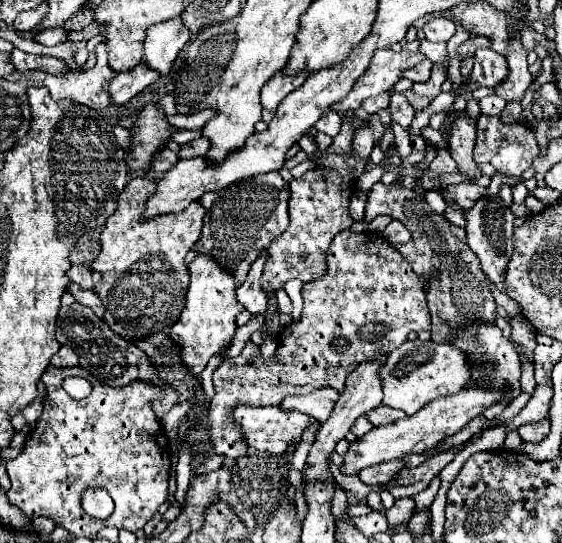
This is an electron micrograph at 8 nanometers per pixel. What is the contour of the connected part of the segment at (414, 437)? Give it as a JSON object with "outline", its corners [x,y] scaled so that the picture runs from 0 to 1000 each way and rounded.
{"outline":[[[827,713],[827,716],[820,716],[817,724],[810,724],[802,731],[781,731],[774,738],[760,742],[760,750],[746,753],[746,761],[738,761],[735,768],[717,768],[717,772],[703,775],[703,779],[664,786],[653,801],[635,805],[628,816],[621,816],[621,831],[614,834],[607,871],[635,875],[642,864],[681,853],[681,849],[714,845],[714,842],[731,838],[731,834],[746,838],[746,834],[774,823],[778,816],[785,816],[792,805],[810,801],[813,794],[820,794],[842,768],[852,768],[859,753],[881,746],[888,735],[891,735],[888,720],[852,716],[852,713]]]}

